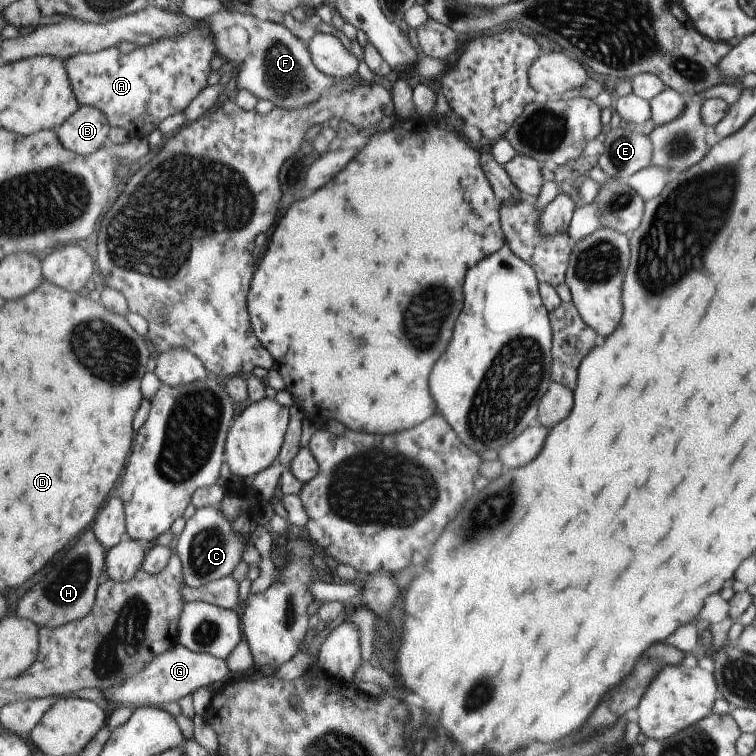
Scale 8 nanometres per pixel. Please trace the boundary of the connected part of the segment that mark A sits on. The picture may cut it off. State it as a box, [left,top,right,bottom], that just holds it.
[65,26,219,138]

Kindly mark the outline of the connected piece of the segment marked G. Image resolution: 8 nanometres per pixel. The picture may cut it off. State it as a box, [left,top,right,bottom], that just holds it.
[100,643,232,707]

